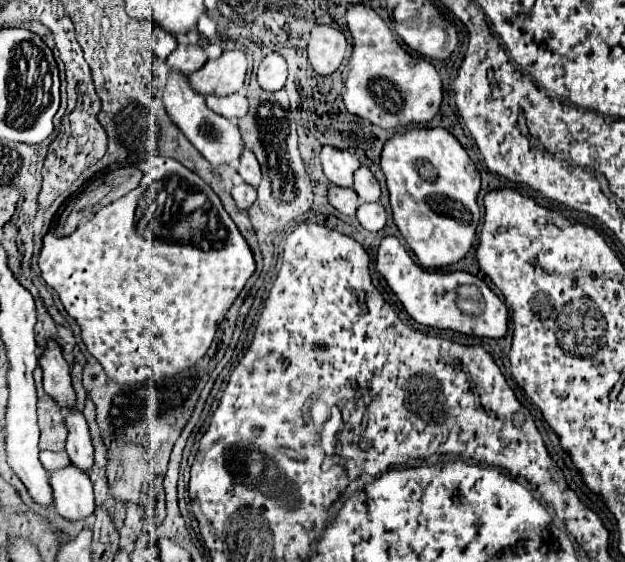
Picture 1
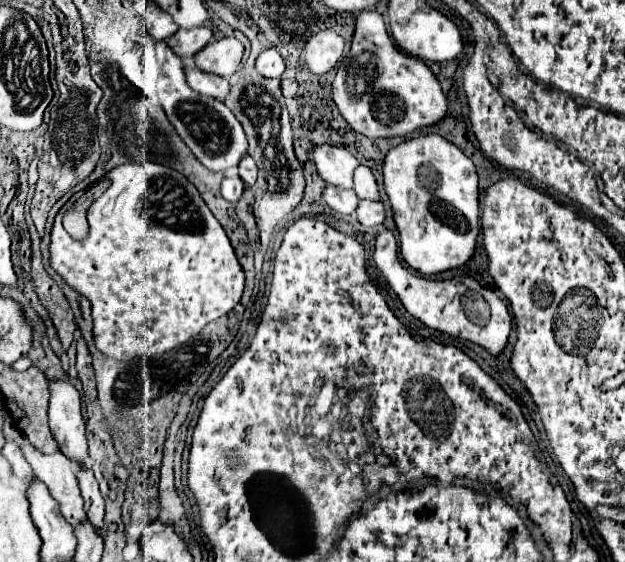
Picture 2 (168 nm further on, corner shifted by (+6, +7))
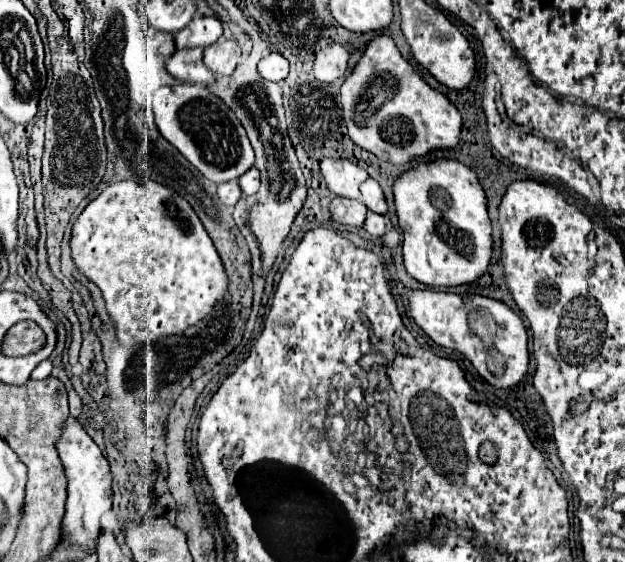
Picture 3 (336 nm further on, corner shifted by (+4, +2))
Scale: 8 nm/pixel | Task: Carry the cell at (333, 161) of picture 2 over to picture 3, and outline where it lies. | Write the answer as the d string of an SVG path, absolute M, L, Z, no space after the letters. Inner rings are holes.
M323 159L321 161L321 173L325 177L327 187L339 195L349 199L359 199L359 185L369 179L367 171L359 165L345 161L345 159Z

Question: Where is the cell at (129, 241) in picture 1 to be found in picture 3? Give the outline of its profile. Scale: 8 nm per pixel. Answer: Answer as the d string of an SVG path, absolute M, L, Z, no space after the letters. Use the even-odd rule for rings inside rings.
M135 181L109 185L75 221L71 251L79 271L101 289L107 311L115 321L117 339L123 345L159 341L185 331L209 315L227 287L221 259L217 257L217 249L205 233L199 217L189 209L189 203L181 199L181 195L153 181L147 185Z

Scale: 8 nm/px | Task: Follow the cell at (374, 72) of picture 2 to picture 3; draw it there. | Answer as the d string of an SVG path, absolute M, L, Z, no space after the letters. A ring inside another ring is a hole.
M385 33L369 41L359 65L345 79L341 87L341 105L343 105L343 119L345 119L345 125L349 129L349 137L353 139L353 143L373 153L381 161L389 161L393 165L405 165L413 157L423 157L437 149L453 149L461 137L463 123L455 105L443 93L431 89L415 73L415 69L401 57L393 39Z

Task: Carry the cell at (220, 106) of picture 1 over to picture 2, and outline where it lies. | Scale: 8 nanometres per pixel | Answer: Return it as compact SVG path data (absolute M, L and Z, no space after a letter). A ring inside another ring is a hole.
M185 64L185 72L187 72L187 82L189 86L203 94L203 96L211 96L211 98L217 98L217 100L225 100L227 94L231 92L231 86L229 86L229 80L227 78L221 78L221 76L211 76L211 74L205 74L205 72L199 72L195 66L191 64Z

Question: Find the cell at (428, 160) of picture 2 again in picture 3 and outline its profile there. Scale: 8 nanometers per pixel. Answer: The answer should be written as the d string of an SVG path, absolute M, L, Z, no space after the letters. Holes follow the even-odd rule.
M437 159L429 165L419 165L417 169L403 173L393 185L393 193L399 227L403 231L403 261L413 279L427 287L457 287L471 285L485 275L491 263L493 237L487 215L487 197L475 171L453 159Z

